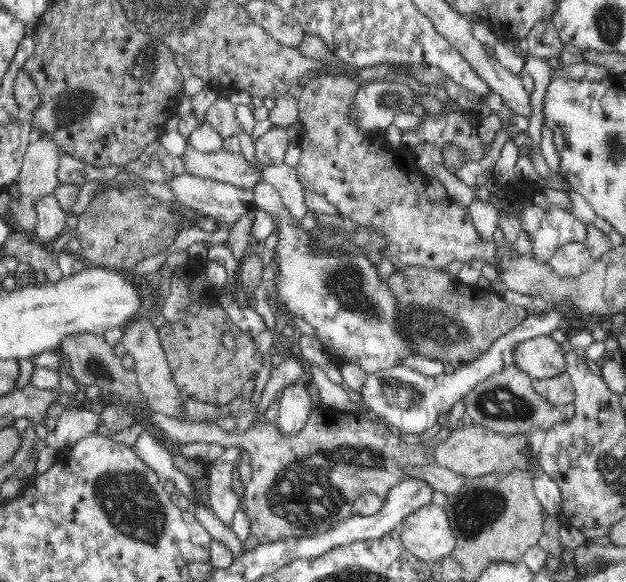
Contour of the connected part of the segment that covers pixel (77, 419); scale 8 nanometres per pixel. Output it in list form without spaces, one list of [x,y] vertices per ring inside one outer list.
[[[83,408],[64,410],[44,438],[46,446],[59,449],[73,446],[80,438],[97,432],[100,416]]]

